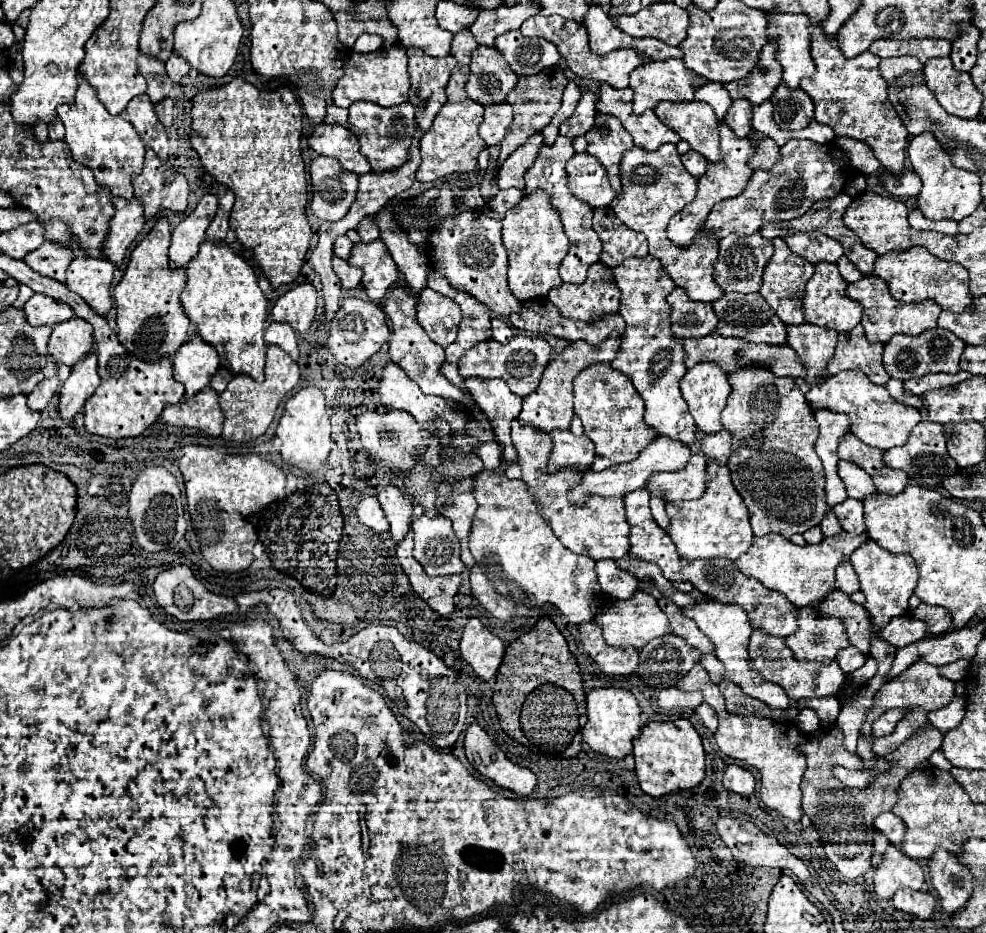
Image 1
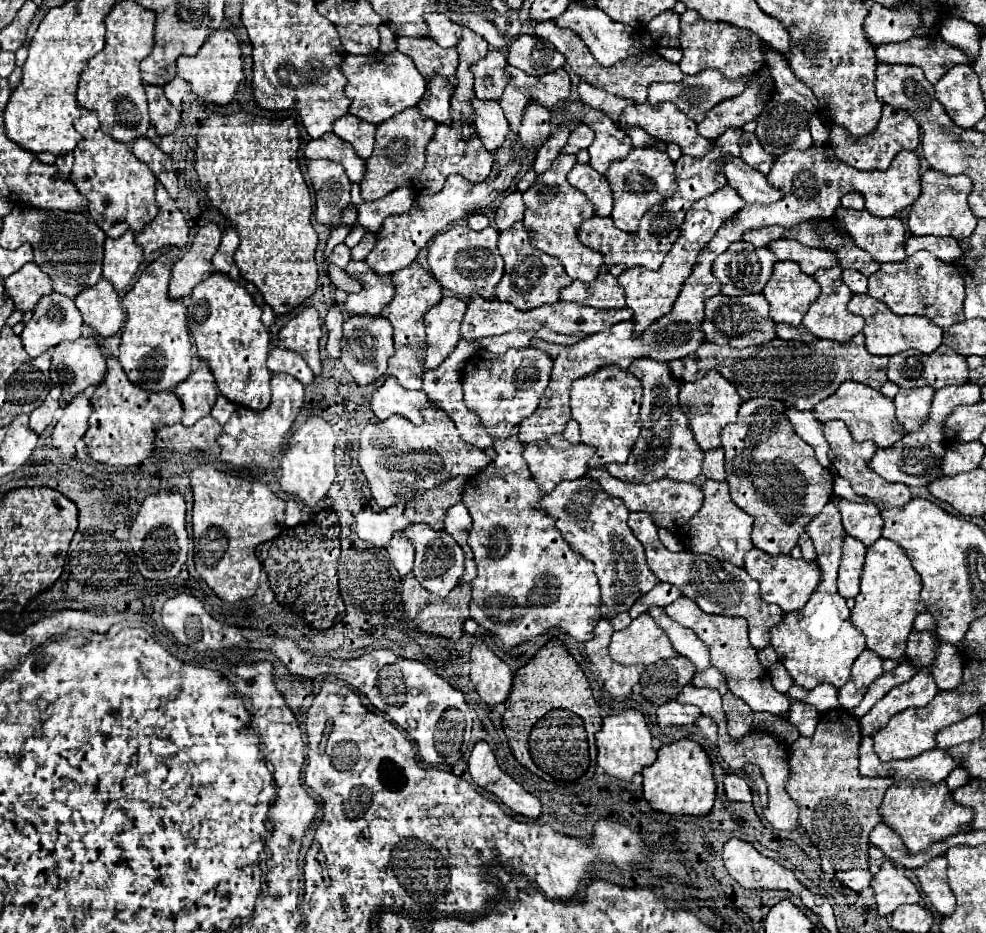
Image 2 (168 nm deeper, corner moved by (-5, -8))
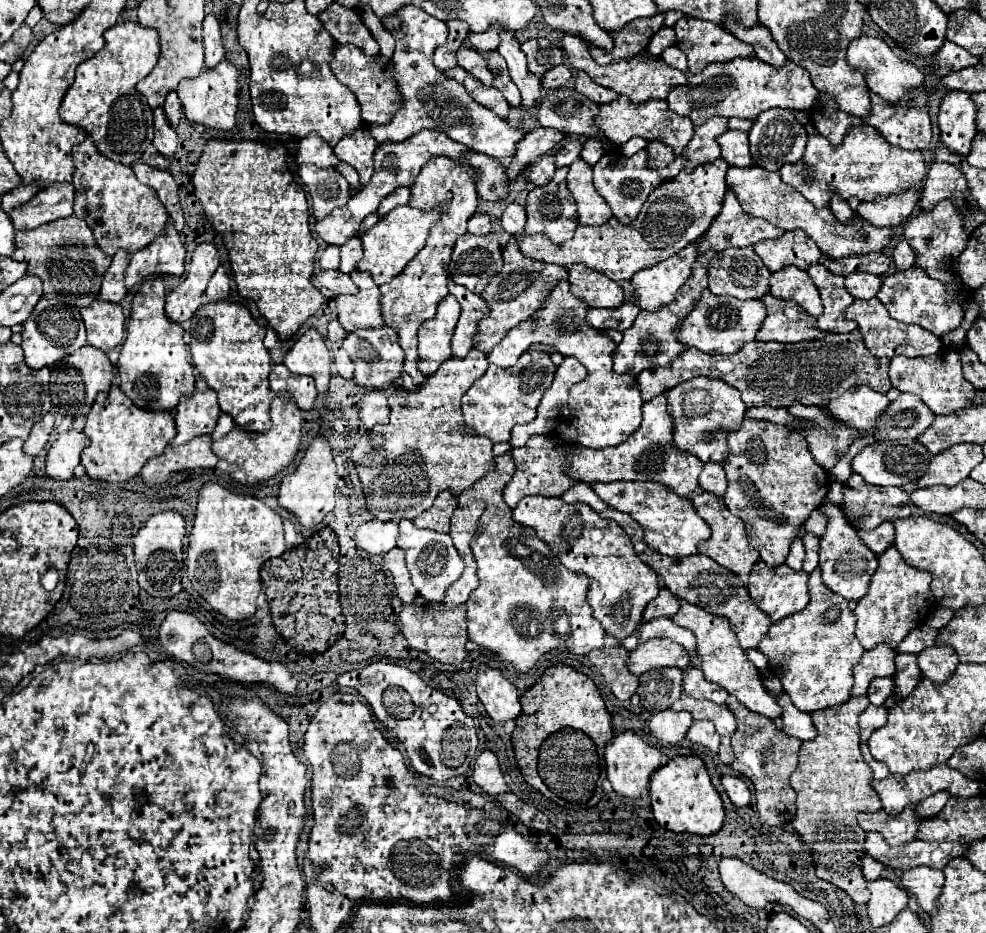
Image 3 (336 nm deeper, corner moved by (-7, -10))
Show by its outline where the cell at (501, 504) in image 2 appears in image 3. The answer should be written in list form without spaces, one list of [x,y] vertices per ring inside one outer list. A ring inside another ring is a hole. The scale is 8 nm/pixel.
[[[508,453],[496,457],[496,471],[482,477],[474,487],[458,495],[458,505],[466,507],[482,501],[484,513],[478,531],[472,539],[472,553],[478,563],[480,585],[470,593],[468,607],[468,637],[484,649],[498,653],[518,671],[526,673],[540,655],[562,649],[574,655],[586,655],[604,645],[604,629],[594,619],[586,599],[590,579],[562,567],[552,549],[536,535],[532,527],[512,519],[512,509],[502,499],[502,489],[516,473],[514,459]]]

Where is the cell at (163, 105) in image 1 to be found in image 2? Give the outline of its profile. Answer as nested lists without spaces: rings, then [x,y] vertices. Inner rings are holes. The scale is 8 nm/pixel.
[[[152,135],[152,137],[148,137],[152,143],[156,143],[156,147],[158,149],[162,149],[164,153],[172,153],[172,149],[174,149],[174,137],[172,135],[168,135],[168,137],[160,137],[160,135]]]

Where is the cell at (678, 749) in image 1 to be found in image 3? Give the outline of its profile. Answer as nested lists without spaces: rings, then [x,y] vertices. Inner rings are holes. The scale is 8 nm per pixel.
[[[678,755],[650,775],[650,799],[656,821],[670,831],[712,835],[724,823],[724,807],[714,789],[704,761],[698,755]]]

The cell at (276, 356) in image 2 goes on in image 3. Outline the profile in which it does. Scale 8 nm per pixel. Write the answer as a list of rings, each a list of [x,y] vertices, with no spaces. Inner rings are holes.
[[[282,365],[274,367],[274,371],[270,373],[270,389],[274,393],[292,395],[300,409],[312,409],[318,395],[314,379],[310,379],[308,375],[292,375]]]

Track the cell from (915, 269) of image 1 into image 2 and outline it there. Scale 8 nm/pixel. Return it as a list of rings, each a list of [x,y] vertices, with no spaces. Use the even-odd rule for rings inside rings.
[[[920,251],[900,263],[884,263],[880,271],[868,277],[868,295],[884,301],[896,315],[922,315],[946,331],[950,325],[964,321],[964,279],[954,265],[946,265]]]

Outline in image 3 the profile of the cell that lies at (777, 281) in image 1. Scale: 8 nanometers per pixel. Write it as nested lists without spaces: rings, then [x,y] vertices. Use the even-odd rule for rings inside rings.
[[[784,267],[770,279],[770,295],[782,301],[796,301],[806,313],[822,315],[822,301],[810,275],[798,267]]]

